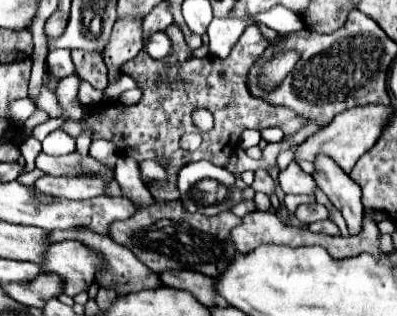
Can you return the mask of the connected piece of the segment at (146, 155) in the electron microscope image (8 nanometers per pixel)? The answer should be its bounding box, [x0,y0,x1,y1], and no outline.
[61,24,307,202]

